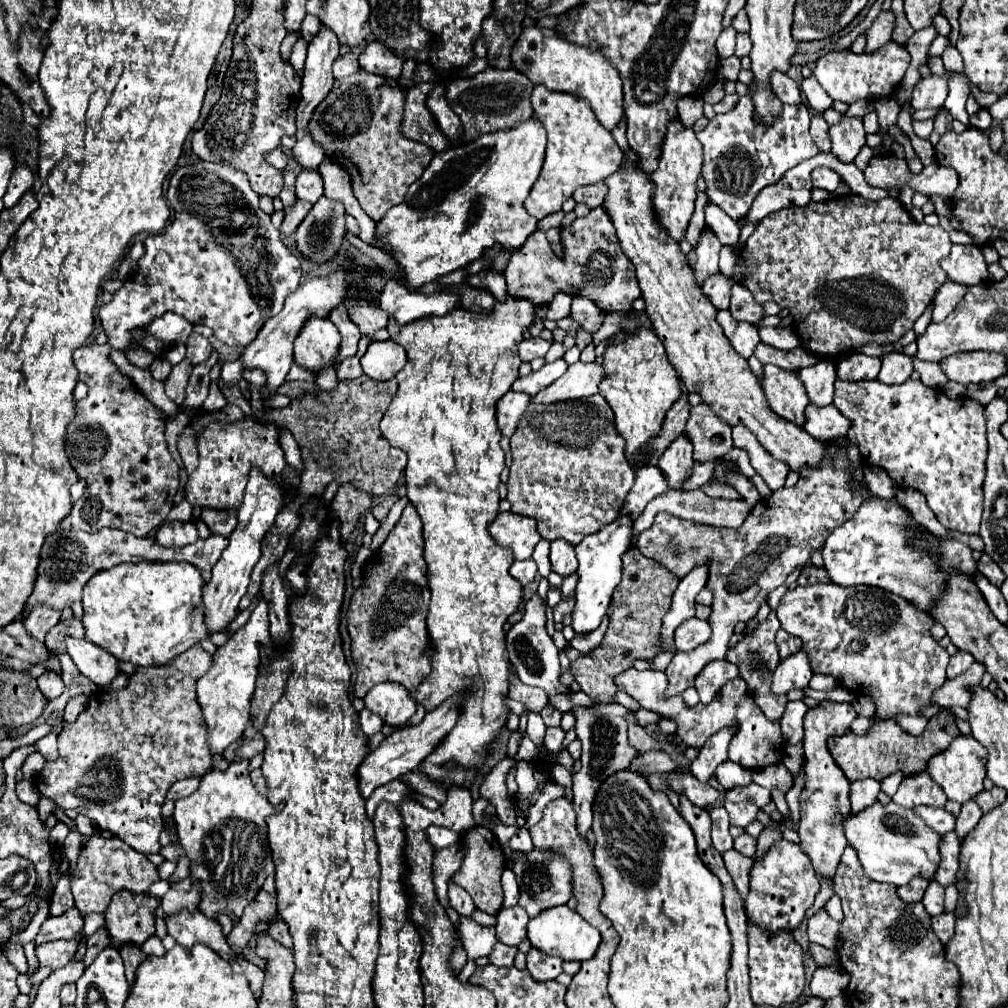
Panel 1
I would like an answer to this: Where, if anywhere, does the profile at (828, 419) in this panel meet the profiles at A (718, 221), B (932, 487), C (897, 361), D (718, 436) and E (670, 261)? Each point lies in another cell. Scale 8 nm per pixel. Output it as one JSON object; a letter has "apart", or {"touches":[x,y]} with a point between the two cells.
{"A":"apart","B":{"touches":[844,416]},"C":"apart","D":"apart","E":{"touches":[811,435]}}

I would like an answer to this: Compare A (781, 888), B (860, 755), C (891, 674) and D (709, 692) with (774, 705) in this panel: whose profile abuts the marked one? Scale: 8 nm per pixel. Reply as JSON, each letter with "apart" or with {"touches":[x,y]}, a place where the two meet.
{"A":"apart","B":"apart","C":{"touches":[777,619]},"D":{"touches":[734,664]}}

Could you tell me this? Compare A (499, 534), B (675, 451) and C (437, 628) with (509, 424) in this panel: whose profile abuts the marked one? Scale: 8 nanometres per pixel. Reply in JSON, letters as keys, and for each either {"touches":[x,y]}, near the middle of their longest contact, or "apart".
{"A":"apart","B":"apart","C":{"touches":[495,413]}}

